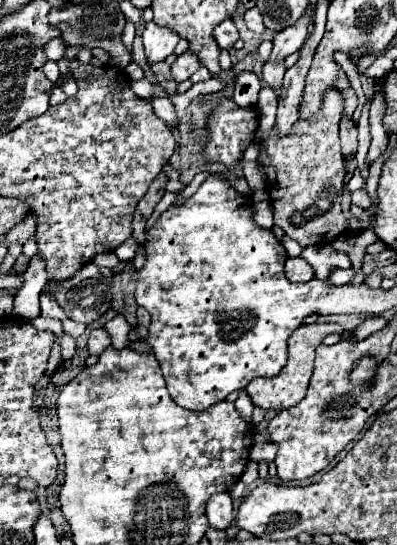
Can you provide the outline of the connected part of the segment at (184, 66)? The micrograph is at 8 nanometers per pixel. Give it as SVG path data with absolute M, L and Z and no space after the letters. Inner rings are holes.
M187 50L187 52L183 52L183 54L177 58L177 62L171 66L171 74L173 74L173 78L175 78L177 82L183 82L183 80L189 80L191 74L199 70L199 66L201 66L201 64L197 62L197 56Z

